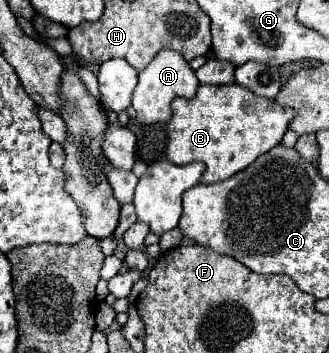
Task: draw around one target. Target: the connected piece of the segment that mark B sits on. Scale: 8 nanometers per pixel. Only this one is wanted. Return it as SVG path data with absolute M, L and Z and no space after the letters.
M199 86L195 98L173 100L173 116L167 126L167 158L177 166L203 162L207 170L201 182L215 184L245 170L261 154L281 144L293 120L295 112L289 106L255 96L243 86Z

